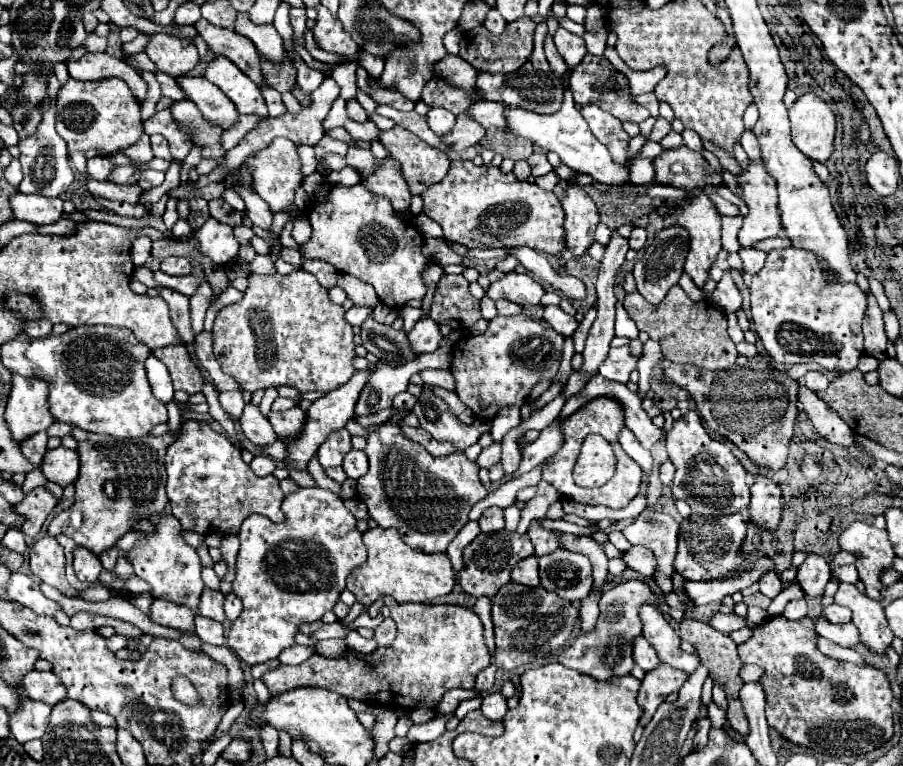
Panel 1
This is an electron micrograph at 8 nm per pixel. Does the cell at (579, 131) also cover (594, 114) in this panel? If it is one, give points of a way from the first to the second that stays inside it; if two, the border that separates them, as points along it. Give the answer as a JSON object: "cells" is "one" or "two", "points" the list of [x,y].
{"cells":"two","points":[[583,111],[585,122],[590,126],[590,131],[592,131],[594,137],[602,145],[606,146],[614,163],[625,164]]}

